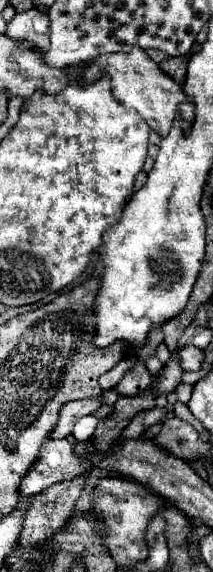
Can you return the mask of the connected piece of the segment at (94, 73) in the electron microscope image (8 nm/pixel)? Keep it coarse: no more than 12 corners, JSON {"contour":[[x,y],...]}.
{"contour":[[142,48],[104,54],[82,68],[108,74],[114,98],[166,138],[194,104]]}

